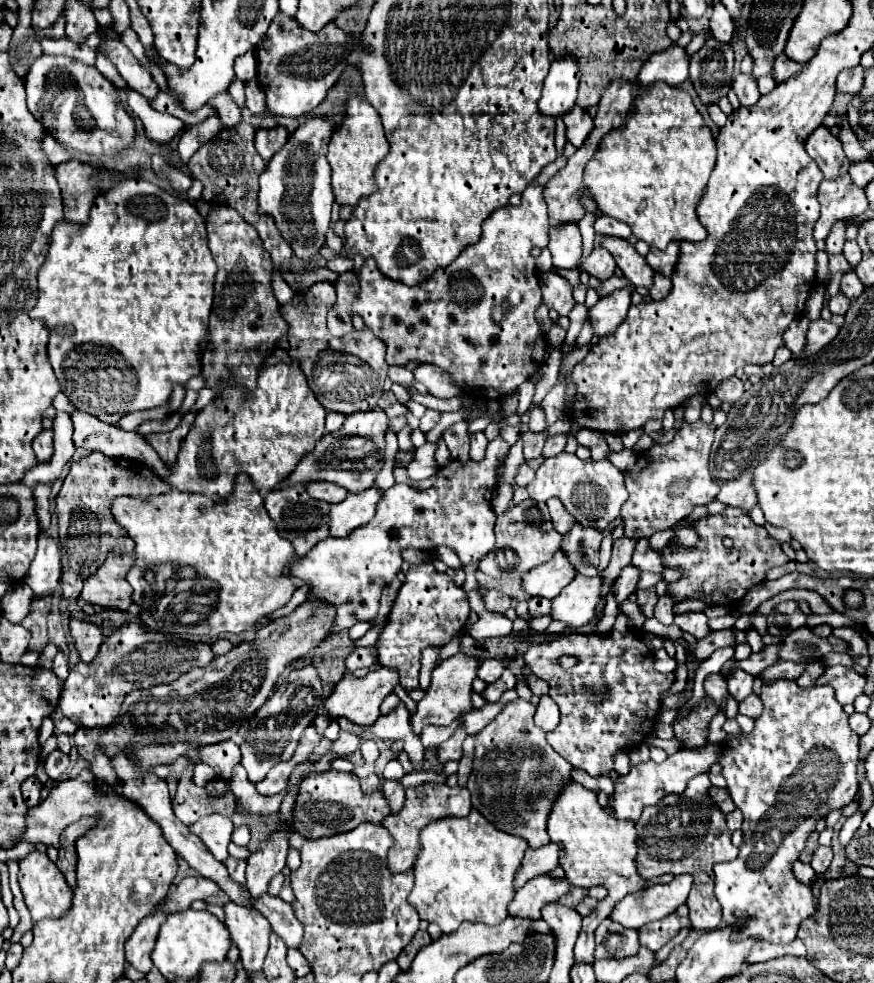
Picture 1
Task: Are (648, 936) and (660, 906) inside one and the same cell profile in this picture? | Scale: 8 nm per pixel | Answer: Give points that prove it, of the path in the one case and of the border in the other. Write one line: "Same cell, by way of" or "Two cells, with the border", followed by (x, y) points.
Two cells, with the border (638, 930), (643, 925), (648, 925), (668, 917), (681, 905), (687, 903)

